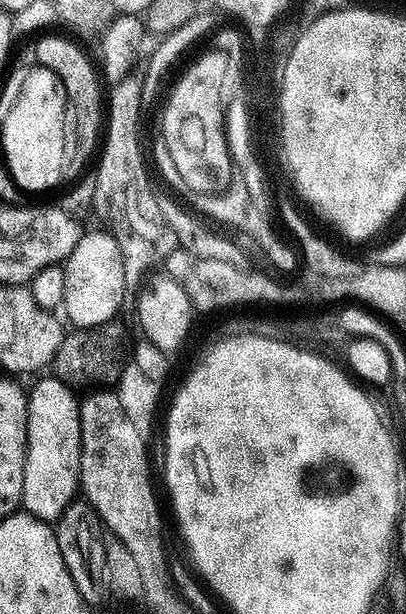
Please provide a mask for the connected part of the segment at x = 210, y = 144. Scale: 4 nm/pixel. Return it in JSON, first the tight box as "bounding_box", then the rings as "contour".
{"bounding_box":[160,56,234,193],"contour":[[[221,56],[197,60],[197,66],[186,64],[169,89],[165,110],[161,113],[160,140],[167,143],[167,155],[175,163],[181,185],[190,193],[219,193],[234,180],[233,162],[225,141],[224,111],[215,102],[223,75]]]}

